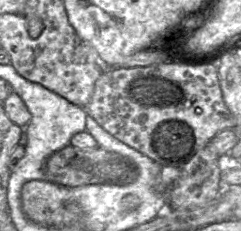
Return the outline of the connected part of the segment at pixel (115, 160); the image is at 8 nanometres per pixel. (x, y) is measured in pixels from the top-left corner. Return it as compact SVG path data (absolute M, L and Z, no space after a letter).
M69 144L68 146L64 147L63 149L53 153L46 160L46 162L45 162L45 174L46 174L46 180L40 180L40 181L49 181L49 182L52 182L52 183L55 183L57 185L64 186L67 188L74 188L74 187L86 186L86 185L119 185L119 186L124 186L124 185L130 184L131 182L133 182L137 178L137 165L133 160L131 160L125 156L122 156L118 153L110 152L110 151L107 151L105 149L102 149L101 147L97 147L95 149L79 149L79 148L73 147Z

